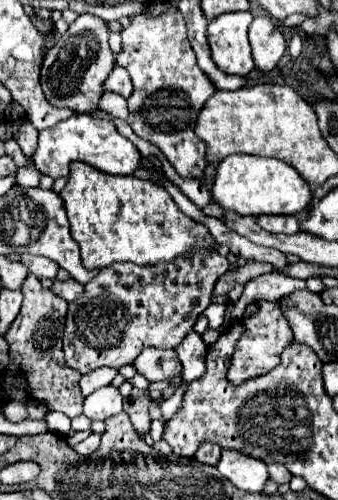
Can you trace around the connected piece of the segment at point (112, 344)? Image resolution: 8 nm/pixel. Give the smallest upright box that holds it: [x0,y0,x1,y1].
[65,248,229,374]

